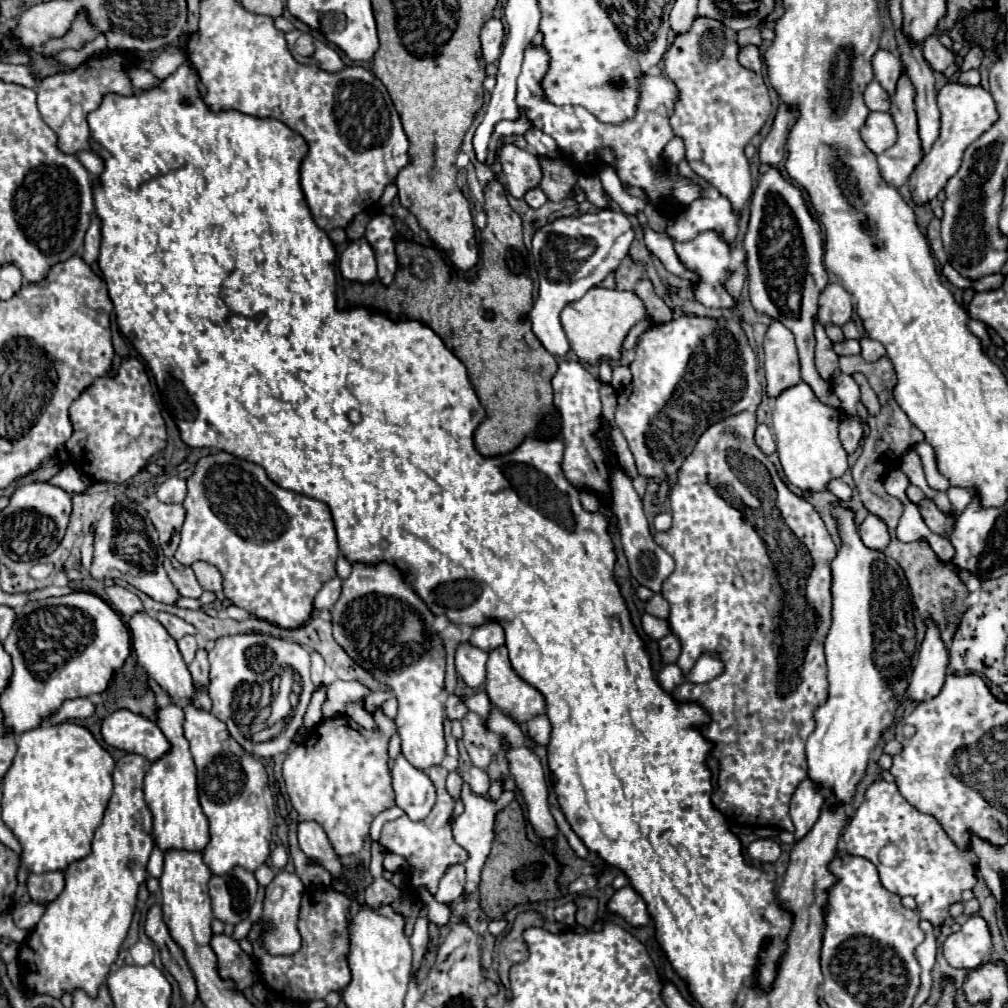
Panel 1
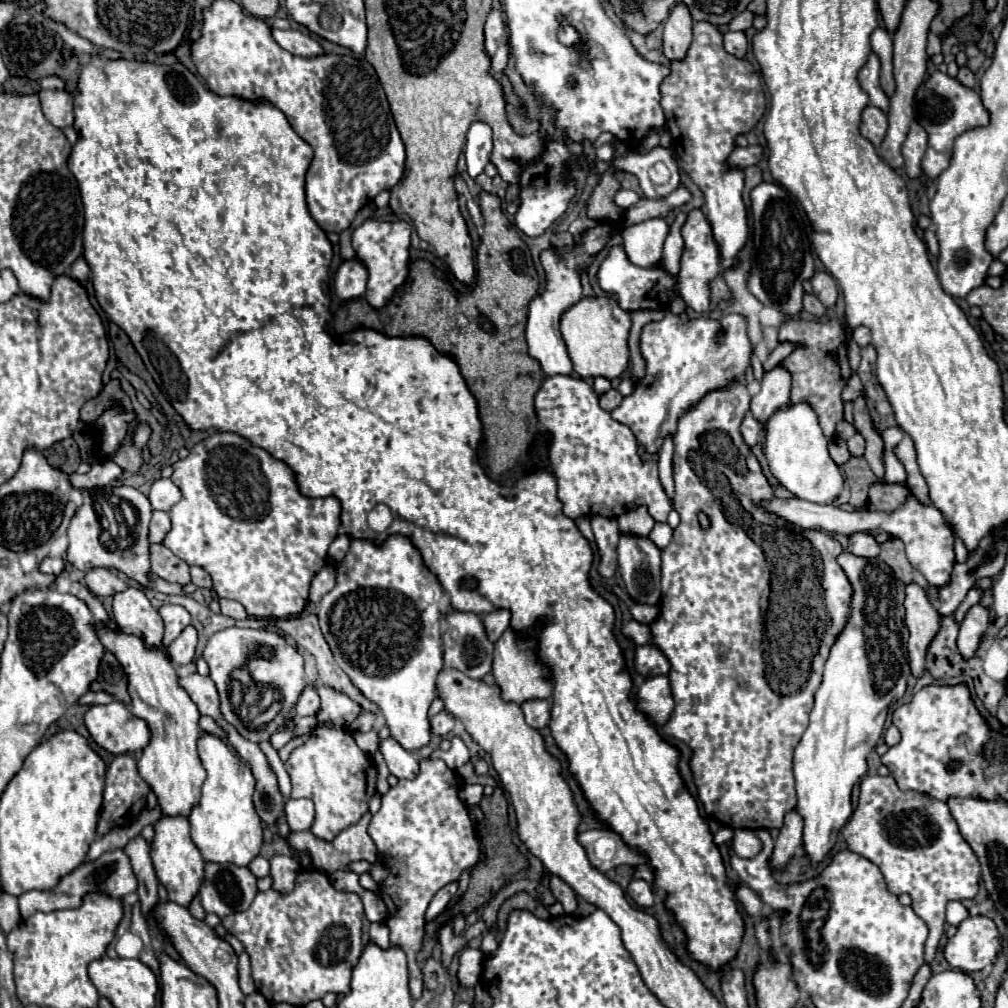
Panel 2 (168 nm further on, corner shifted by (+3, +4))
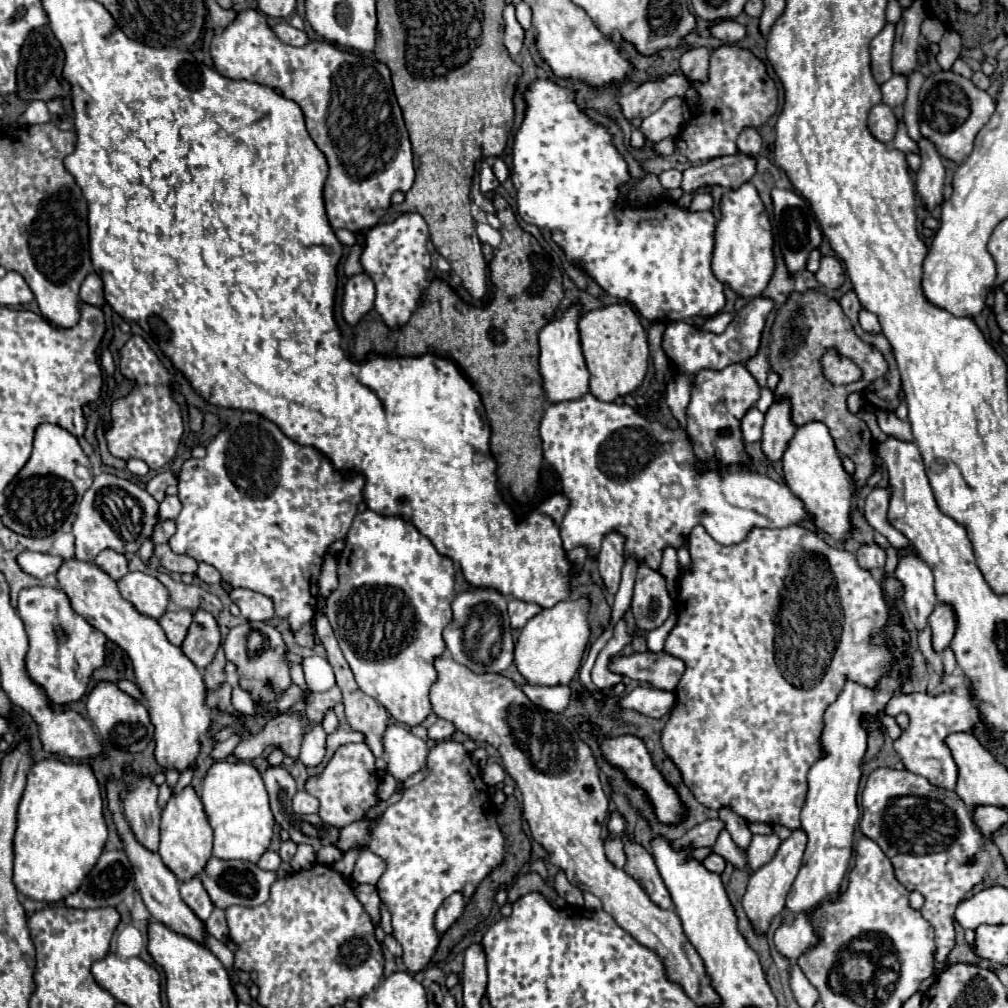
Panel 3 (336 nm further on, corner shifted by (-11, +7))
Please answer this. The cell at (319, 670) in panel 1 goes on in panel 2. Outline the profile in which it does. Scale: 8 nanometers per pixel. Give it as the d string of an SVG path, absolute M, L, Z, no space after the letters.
M313 680L307 682L303 694L301 694L301 700L297 702L297 716L313 716L319 708L319 692L317 692L317 686Z

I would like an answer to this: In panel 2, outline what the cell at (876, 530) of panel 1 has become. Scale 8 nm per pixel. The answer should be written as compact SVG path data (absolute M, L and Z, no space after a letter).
M857 532L849 536L849 552L863 558L875 558L879 554L879 542L869 532Z

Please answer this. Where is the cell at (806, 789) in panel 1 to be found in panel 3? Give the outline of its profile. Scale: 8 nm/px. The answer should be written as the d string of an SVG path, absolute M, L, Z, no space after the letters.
M793 831L791 837L781 843L773 861L769 861L767 865L763 865L755 873L751 873L751 879L747 883L747 891L741 899L741 905L743 905L747 917L753 925L753 931L757 935L767 935L773 917L777 917L781 913L783 901L787 897L787 889L791 889L791 881L795 881L795 873L799 871L801 857L803 857L803 833Z

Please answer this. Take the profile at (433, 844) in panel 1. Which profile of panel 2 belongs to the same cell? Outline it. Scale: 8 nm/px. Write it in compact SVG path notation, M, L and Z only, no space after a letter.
M419 758L421 772L415 780L399 780L395 788L389 790L389 794L383 796L381 810L371 818L369 824L369 836L377 844L377 850L389 868L389 878L379 886L379 894L383 902L387 904L387 920L385 924L391 930L391 944L397 944L407 954L409 964L409 988L411 998L421 998L423 992L423 976L417 966L417 952L421 950L423 934L425 934L425 910L433 898L433 894L443 888L445 884L459 878L459 874L465 868L471 868L477 864L479 856L479 838L475 832L475 822L467 816L465 804L459 800L459 778L453 770L447 768L443 760L431 760L431 758Z

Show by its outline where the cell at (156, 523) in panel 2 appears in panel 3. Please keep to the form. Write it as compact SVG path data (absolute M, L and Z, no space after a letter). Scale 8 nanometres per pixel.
M161 521L159 527L157 527L155 533L153 533L153 543L155 543L155 545L167 543L173 533L175 533L175 523L173 523L173 521Z

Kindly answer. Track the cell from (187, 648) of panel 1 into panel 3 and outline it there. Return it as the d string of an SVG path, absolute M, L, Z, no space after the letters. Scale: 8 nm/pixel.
M205 609L193 611L193 621L183 641L183 653L195 663L197 669L205 669L221 645L221 633L215 617Z

